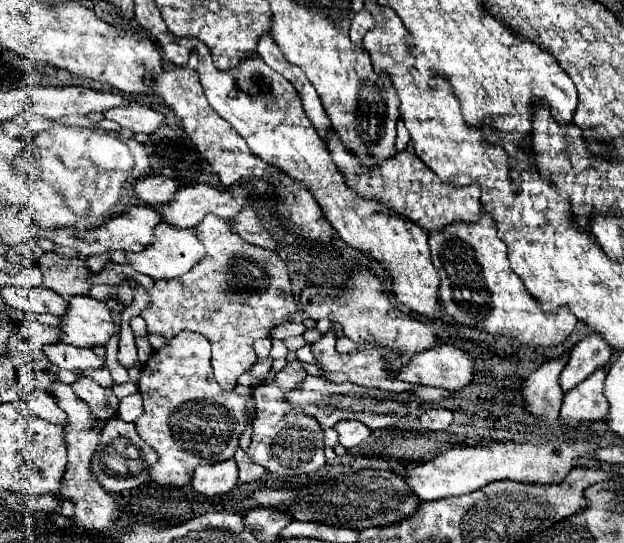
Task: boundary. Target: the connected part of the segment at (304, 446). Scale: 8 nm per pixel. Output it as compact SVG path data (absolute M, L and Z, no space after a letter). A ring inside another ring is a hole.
M297 358L285 366L283 372L277 372L275 380L271 384L261 384L255 390L255 404L257 414L253 420L253 438L247 454L251 460L259 466L263 466L267 472L273 472L277 476L301 476L317 472L325 466L323 456L323 430L319 422L305 414L295 414L293 406L285 402L287 392L295 388L305 378L303 362Z

